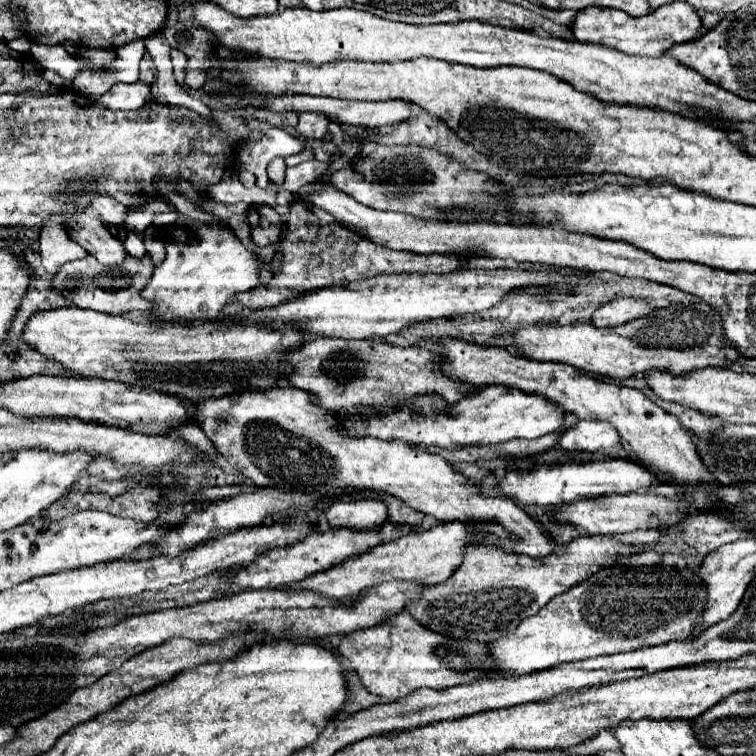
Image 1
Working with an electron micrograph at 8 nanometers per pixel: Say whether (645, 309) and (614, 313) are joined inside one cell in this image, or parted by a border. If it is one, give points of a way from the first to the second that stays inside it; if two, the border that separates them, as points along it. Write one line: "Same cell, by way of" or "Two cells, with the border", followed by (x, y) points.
Same cell, by way of (629, 315)

